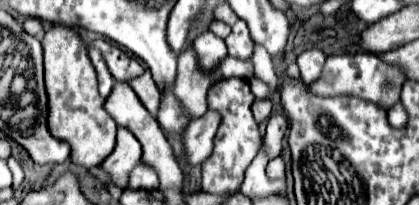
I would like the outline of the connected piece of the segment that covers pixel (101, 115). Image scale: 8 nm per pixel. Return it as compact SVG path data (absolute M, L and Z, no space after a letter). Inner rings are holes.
M52 24L42 38L44 72L48 92L48 128L52 136L72 146L70 158L84 168L100 166L116 144L116 122L104 112L98 96L96 72L88 58L88 48L76 30L64 24Z

